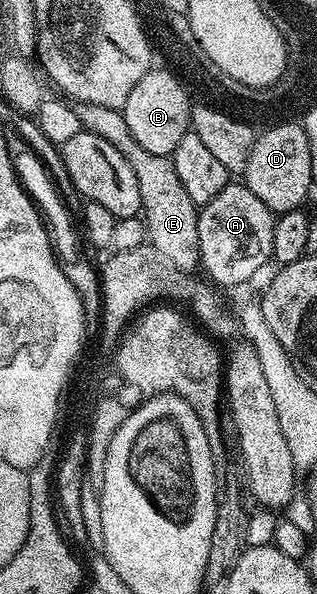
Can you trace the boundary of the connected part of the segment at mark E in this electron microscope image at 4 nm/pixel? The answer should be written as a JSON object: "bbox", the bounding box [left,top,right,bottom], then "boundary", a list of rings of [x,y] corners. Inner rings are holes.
{"bbox":[76,104,199,272],"boundary":[[[77,104],[76,110],[83,128],[108,141],[120,151],[132,167],[136,181],[140,185],[141,218],[146,228],[146,239],[149,246],[157,249],[176,269],[193,272],[199,266],[198,258],[198,213],[199,208],[188,197],[184,185],[180,185],[180,177],[176,177],[176,165],[168,155],[148,153],[148,149],[140,149],[128,133],[128,125],[124,121],[121,110],[104,109],[102,105]]]}

